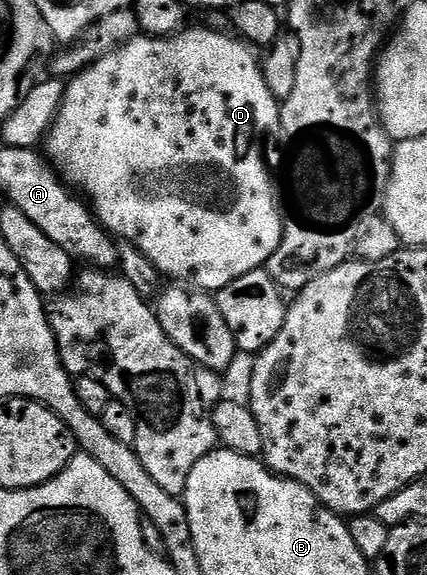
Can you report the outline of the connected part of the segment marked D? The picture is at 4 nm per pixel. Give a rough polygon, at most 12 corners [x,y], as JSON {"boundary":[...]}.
{"boundary":[[231,33],[137,36],[46,158],[201,292],[282,240],[280,124]]}

